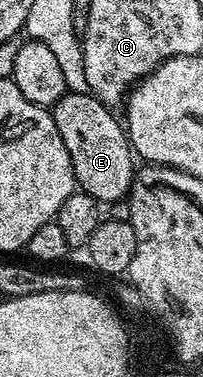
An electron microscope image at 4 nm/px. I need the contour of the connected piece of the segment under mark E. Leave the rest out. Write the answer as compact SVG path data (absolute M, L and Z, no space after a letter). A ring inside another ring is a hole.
M65 93L58 103L50 109L54 123L58 127L58 135L62 135L62 143L66 143L66 151L70 151L70 163L74 167L76 184L83 192L88 193L98 203L104 201L123 202L127 198L128 191L132 187L134 176L134 154L131 145L128 144L128 134L125 126L115 117L109 106L101 105L97 97L91 93Z

